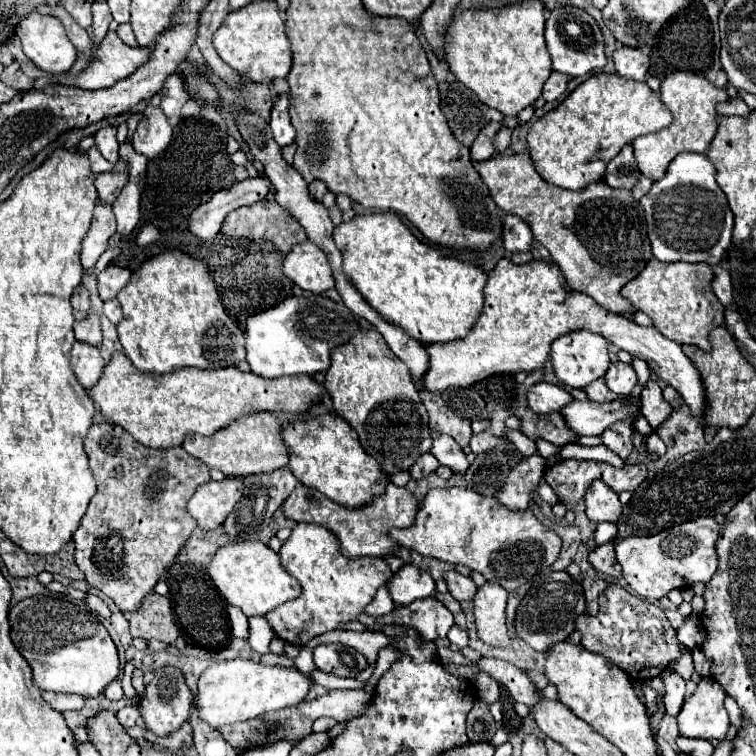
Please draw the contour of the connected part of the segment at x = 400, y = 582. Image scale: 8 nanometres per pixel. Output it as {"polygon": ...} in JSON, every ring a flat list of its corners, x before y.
{"polygon":[[406,564,394,574,394,578,388,584,388,590,394,602,410,604,410,602,434,596,436,584,434,584,434,578,426,570]]}

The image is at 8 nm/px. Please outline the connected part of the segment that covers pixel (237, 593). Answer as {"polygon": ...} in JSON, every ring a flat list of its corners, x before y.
{"polygon":[[260,540,232,542,218,548,208,566,208,576,226,598,226,602,240,608,246,616,264,616,276,606,294,600,300,594,298,580,282,568,280,556]]}

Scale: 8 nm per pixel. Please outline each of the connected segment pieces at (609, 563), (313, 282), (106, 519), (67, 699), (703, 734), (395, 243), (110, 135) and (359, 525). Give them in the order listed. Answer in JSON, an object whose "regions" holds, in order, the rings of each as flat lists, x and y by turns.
{"regions":[[[610,540,610,542,598,546,594,552,590,552,588,560,598,572,620,578,620,566,618,566,616,554,614,554,614,540]],[[310,240,296,244,282,262,284,274,302,290,326,294,334,288,334,276,326,254]],[[94,424,84,440,84,450,90,460,90,470,98,484,98,492,88,504,86,514,72,540,76,546,74,560,86,574,92,588,104,592,122,612,134,612,142,606,146,594,154,590,158,580,172,566,188,536,196,528,194,518,186,512,186,502,200,484,210,480,208,466,198,458,186,454,182,446,170,450,154,450,138,444,126,430,114,424]],[[42,692,42,698,58,712,66,710,82,710,86,704,86,698,76,694,54,694,54,692]],[[702,678,696,692,686,698,678,714,680,734,702,740,724,740,730,728,724,698,726,692,714,682,714,678]],[[394,212,358,214,350,222,340,222,332,232,334,244,342,252,342,270,362,298,388,322,402,328,422,344,448,342,466,336,472,322,482,310,482,288,486,276,480,268,456,258,444,258,440,250,418,240]],[[104,126,104,128,100,128,100,130,94,134,94,138,96,138,96,146,98,146,98,150,102,152,102,156,104,156,108,162,116,164,116,162,118,162,116,126]],[[388,482,384,494,374,496,372,502,368,502,366,506,360,506,360,508,346,508,346,506,326,498,318,490,304,486,304,484,298,484,296,490,288,496,286,504,282,506,282,512,286,518,290,518,294,522,318,524,318,526,324,526,326,530,330,530,338,538,340,552,346,558,392,554,394,548,400,548,400,546,388,538,388,530,412,526,416,510,418,510,416,498,406,488,400,488,392,482]]]}

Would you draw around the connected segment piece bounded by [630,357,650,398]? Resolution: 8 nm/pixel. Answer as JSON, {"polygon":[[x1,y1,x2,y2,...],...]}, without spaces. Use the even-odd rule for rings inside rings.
{"polygon":[[633,357,632,366,637,373,638,382,634,387,634,389,632,390,630,396,634,396,635,398,640,398,641,391,644,388,646,382,650,378,650,370,647,363,636,357]]}

